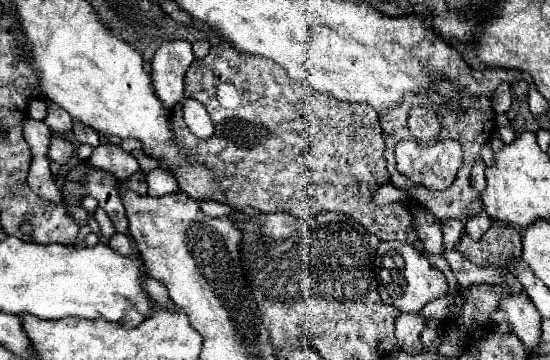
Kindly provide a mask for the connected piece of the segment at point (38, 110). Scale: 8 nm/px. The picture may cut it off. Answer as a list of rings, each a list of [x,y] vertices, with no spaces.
[[[32,99],[28,103],[28,113],[30,113],[30,117],[42,121],[46,117],[46,105],[44,105],[44,101],[42,99]]]

